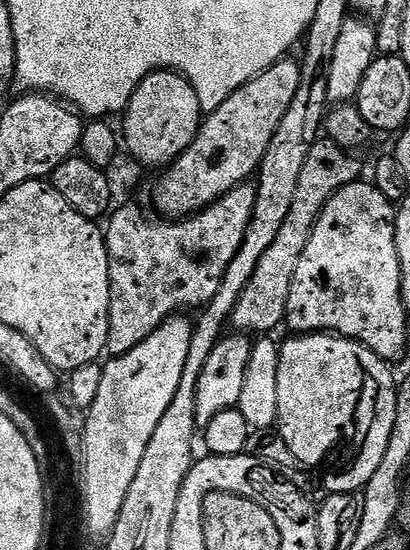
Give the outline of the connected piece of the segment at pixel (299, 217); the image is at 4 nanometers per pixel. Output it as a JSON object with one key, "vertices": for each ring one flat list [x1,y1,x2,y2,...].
{"vertices":[[317,141,310,149,310,157,306,157,306,165,302,165,302,177,298,177,298,189,294,189,290,213,286,213,286,221,282,221,282,229,278,229,274,245,270,245,262,261,258,261,258,269,254,269,250,285,246,285,238,305,232,310,230,323,237,332,272,333,279,323,281,326,285,322,286,305,290,297,290,285,294,281,294,269,298,269,298,257,302,257,306,245,310,245,312,226,318,221,329,197,361,178,360,163,356,158,355,154,327,141]]}

